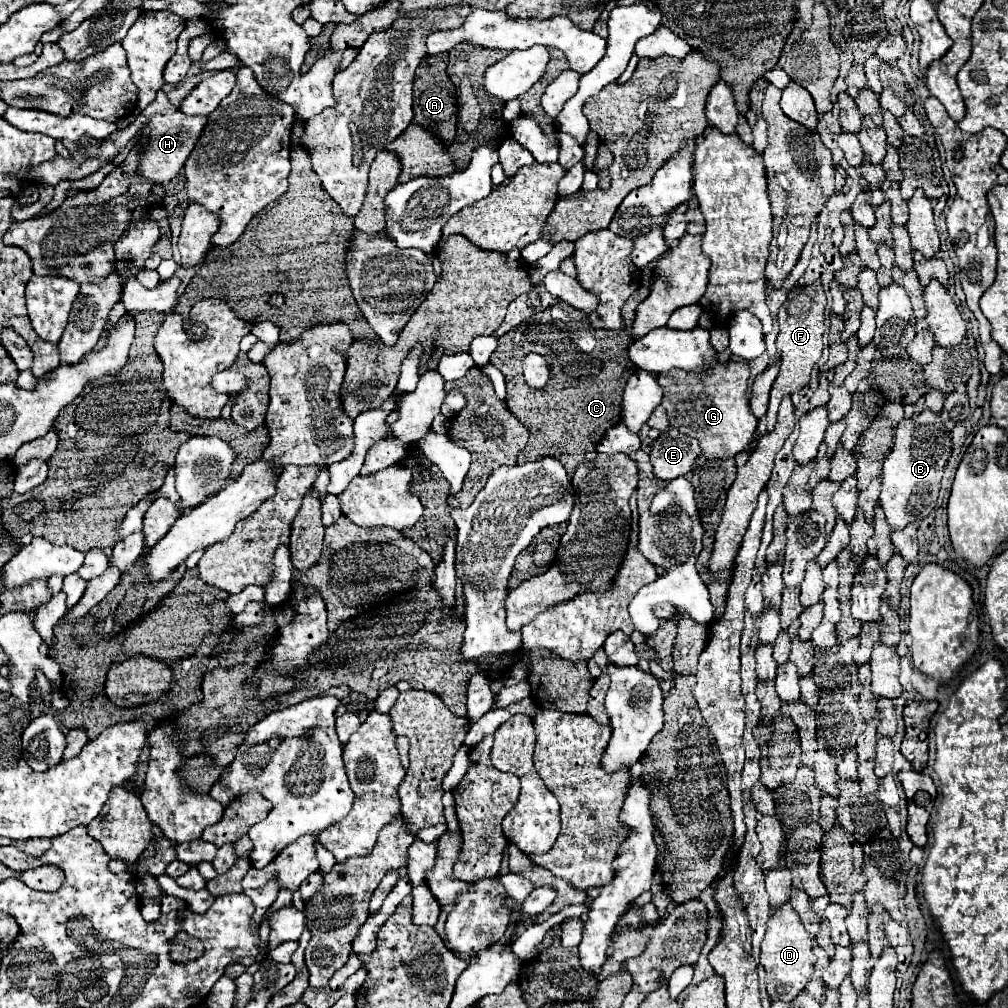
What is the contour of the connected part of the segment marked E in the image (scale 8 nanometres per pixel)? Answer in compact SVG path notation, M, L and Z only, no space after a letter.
M676 428L666 430L652 444L654 476L660 480L674 480L692 472L700 456L700 444L696 438L680 434Z

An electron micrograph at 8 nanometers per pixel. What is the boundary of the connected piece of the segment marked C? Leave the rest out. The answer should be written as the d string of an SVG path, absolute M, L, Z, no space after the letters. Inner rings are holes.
M562 300L498 338L498 350L490 362L506 378L508 410L530 432L528 446L518 456L518 464L552 456L574 476L578 464L596 458L596 446L604 432L620 422L624 384L634 372L634 364L626 354L630 342L630 332L592 328L584 312L570 308ZM530 352L540 352L550 366L549 381L540 394L528 388L522 376L522 360Z

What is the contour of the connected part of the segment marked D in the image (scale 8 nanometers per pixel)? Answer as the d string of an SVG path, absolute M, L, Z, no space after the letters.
M790 904L776 908L766 924L766 936L762 940L762 952L760 952L760 964L766 968L766 990L770 998L792 1002L810 982L814 962L816 956L812 952L812 938L804 930L796 910Z

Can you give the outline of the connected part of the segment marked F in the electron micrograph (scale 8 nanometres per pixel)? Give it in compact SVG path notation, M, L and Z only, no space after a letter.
M820 284L814 286L796 286L784 306L778 312L778 322L780 322L780 332L776 346L782 354L780 360L780 374L772 386L770 392L770 406L766 412L768 420L768 432L774 430L776 424L776 414L778 406L784 396L792 396L794 392L800 392L808 382L810 382L810 372L814 364L822 356L822 336L824 336L824 306L826 306L826 294Z

